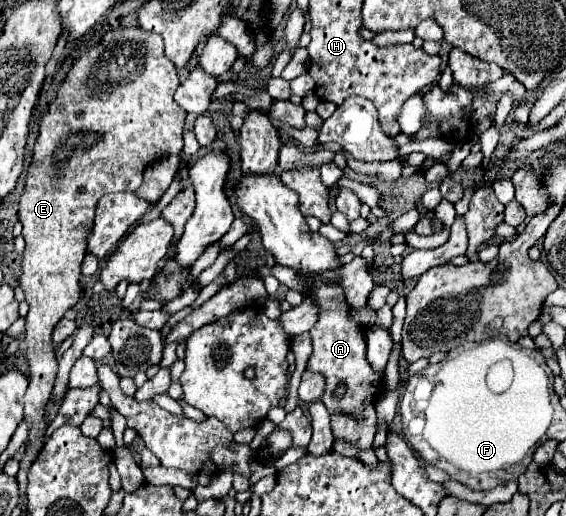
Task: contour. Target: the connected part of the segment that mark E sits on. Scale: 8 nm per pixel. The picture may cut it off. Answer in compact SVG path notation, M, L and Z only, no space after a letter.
M117 28L109 30L103 40L85 52L67 74L61 84L55 102L41 120L39 138L35 142L33 160L27 170L25 190L19 202L19 220L23 224L25 254L23 272L19 278L25 298L29 302L27 314L27 364L29 364L29 388L23 398L25 422L29 426L29 438L17 482L21 492L27 494L27 472L39 458L45 444L45 430L49 426L47 406L57 378L57 356L53 348L53 328L79 300L81 262L87 254L87 236L91 236L91 220L95 218L95 204L109 192L135 192L141 184L143 172L151 162L167 155L179 155L183 146L183 122L185 112L173 102L173 94L179 86L179 74L163 52L163 38L141 28Z

